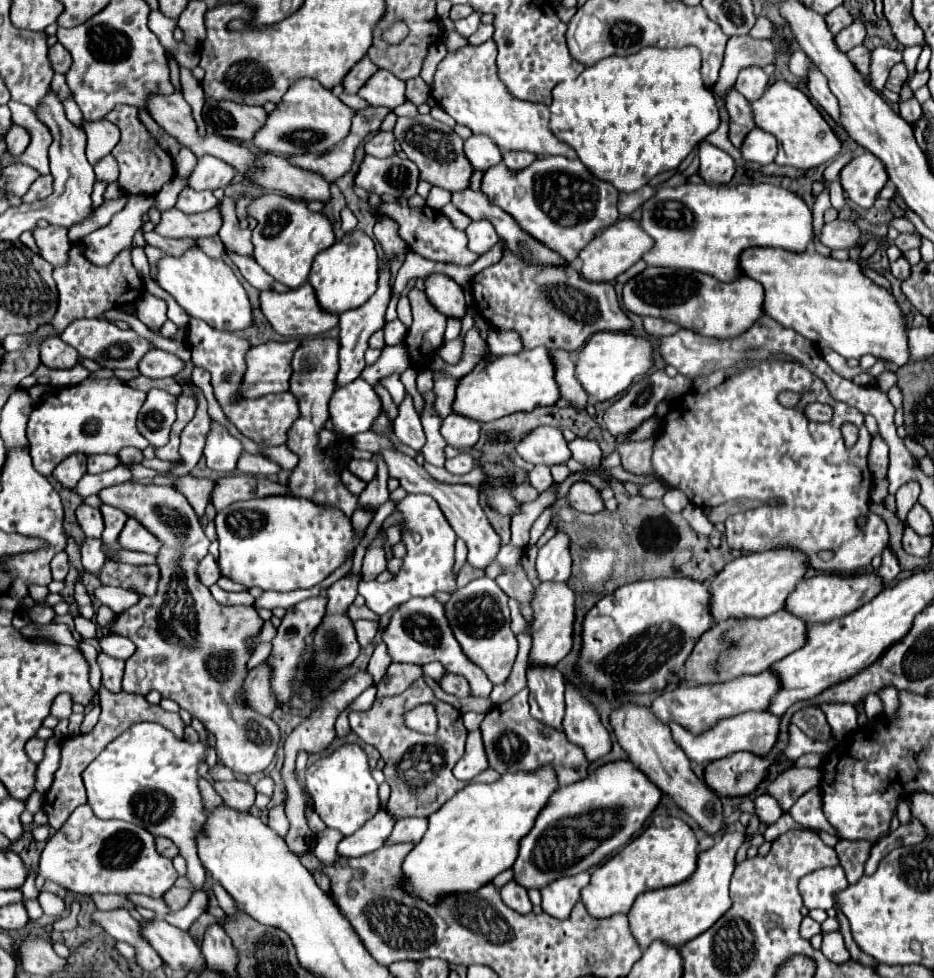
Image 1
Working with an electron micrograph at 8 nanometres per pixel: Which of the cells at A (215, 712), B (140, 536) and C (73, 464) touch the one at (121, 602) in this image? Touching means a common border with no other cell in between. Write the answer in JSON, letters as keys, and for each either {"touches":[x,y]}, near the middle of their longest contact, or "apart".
{"A":{"touches":[129,606]},"B":"apart","C":"apart"}

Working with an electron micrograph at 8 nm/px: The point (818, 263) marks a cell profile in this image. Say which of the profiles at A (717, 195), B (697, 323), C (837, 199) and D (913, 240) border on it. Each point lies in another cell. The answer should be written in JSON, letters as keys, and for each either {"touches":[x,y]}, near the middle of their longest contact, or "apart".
{"A":{"touches":[766,246]},"B":{"touches":[761,285]},"C":"apart","D":"apart"}

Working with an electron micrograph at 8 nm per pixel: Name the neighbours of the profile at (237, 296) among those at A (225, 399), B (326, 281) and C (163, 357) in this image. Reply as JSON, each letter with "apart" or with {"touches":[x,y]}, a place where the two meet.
{"A":{"touches":[212,325]},"B":"apart","C":"apart"}

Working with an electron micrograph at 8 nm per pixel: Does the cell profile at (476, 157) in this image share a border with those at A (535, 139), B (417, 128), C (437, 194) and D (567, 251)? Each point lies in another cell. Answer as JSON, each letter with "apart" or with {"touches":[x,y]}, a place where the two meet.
{"A":{"touches":[491,139]},"B":{"touches":[466,157]},"C":"apart","D":{"touches":[492,165]}}

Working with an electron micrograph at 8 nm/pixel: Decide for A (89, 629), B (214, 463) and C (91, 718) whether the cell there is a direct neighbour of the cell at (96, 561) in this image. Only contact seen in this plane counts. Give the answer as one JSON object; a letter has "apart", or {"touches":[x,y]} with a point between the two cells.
{"A":"apart","B":"apart","C":"apart"}

